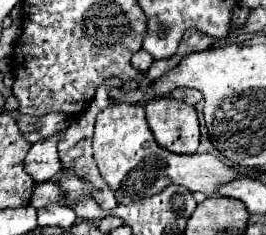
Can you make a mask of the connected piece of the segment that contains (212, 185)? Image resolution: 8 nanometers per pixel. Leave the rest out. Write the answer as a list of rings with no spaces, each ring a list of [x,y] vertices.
[[[113,103],[99,113],[93,135],[93,159],[97,163],[101,177],[107,181],[119,203],[151,197],[171,183],[183,185],[193,193],[201,191],[207,197],[215,197],[219,185],[245,177],[243,169],[227,167],[211,153],[177,155],[159,147],[145,121],[145,107],[141,103],[139,105]]]

